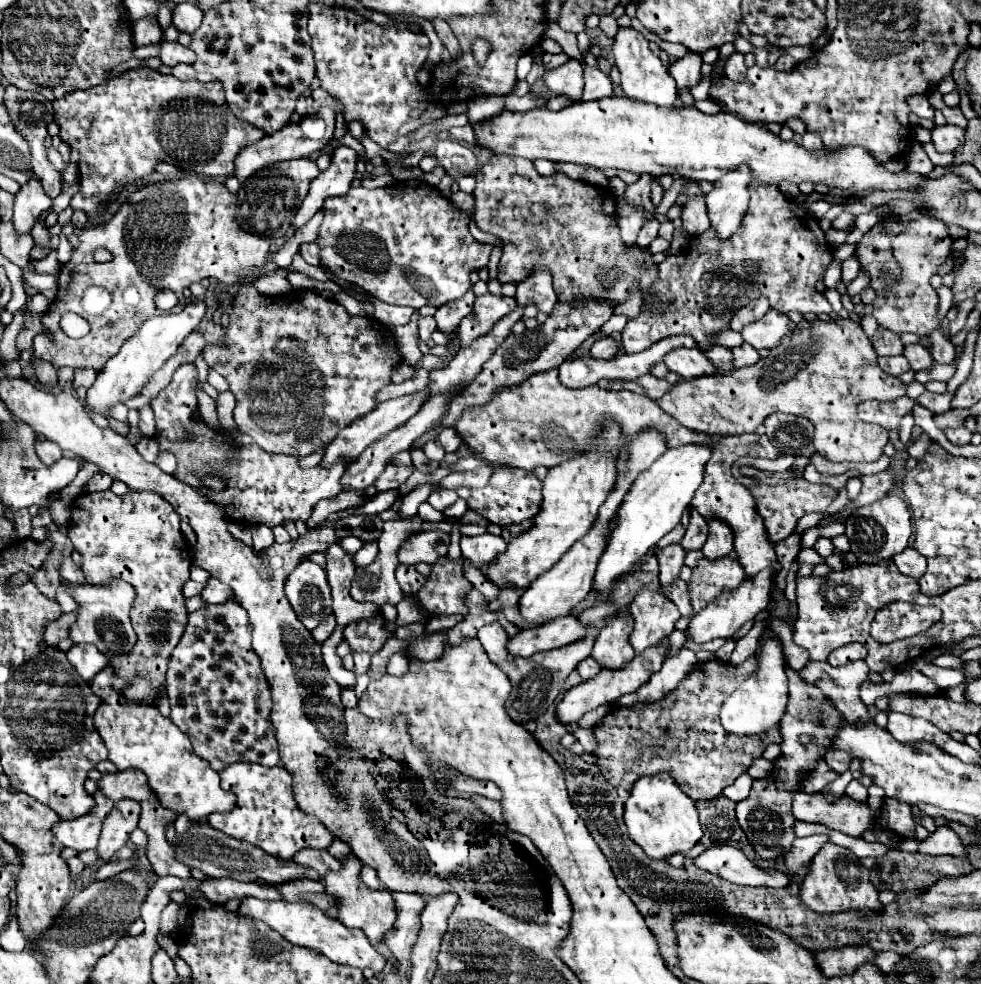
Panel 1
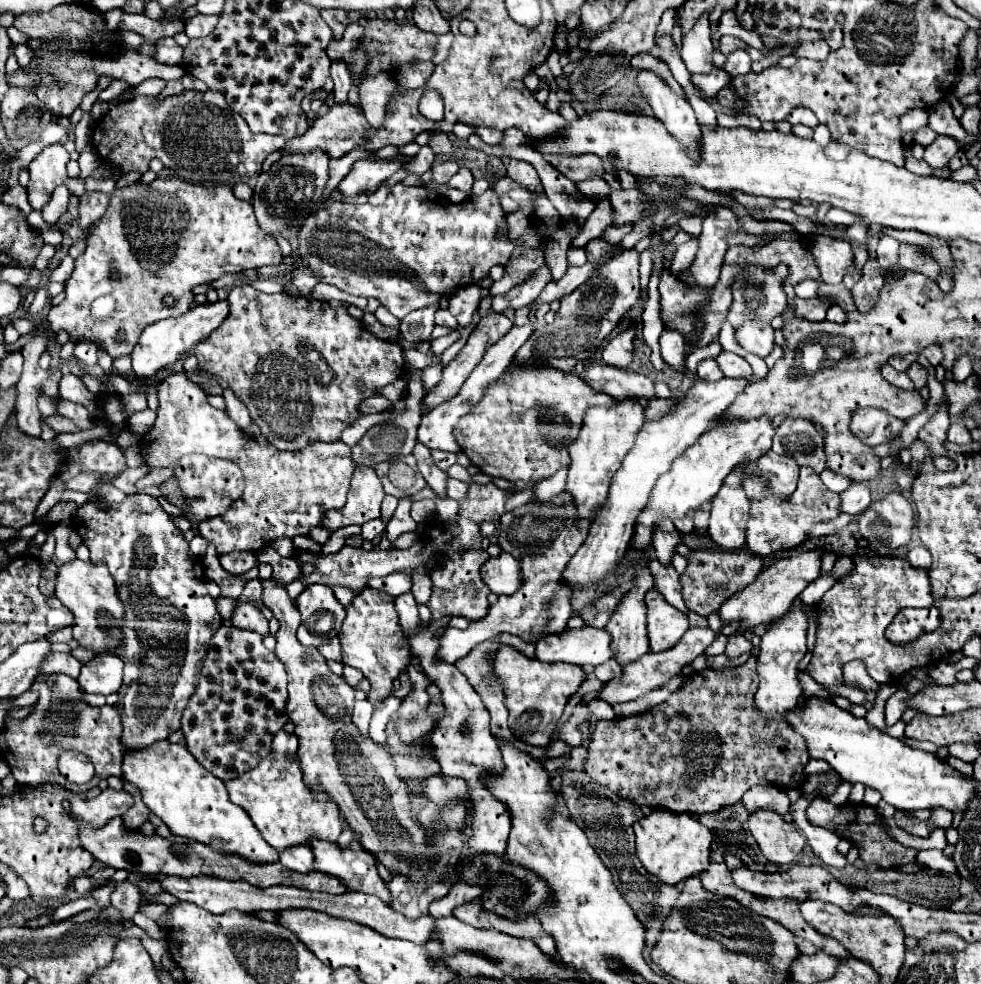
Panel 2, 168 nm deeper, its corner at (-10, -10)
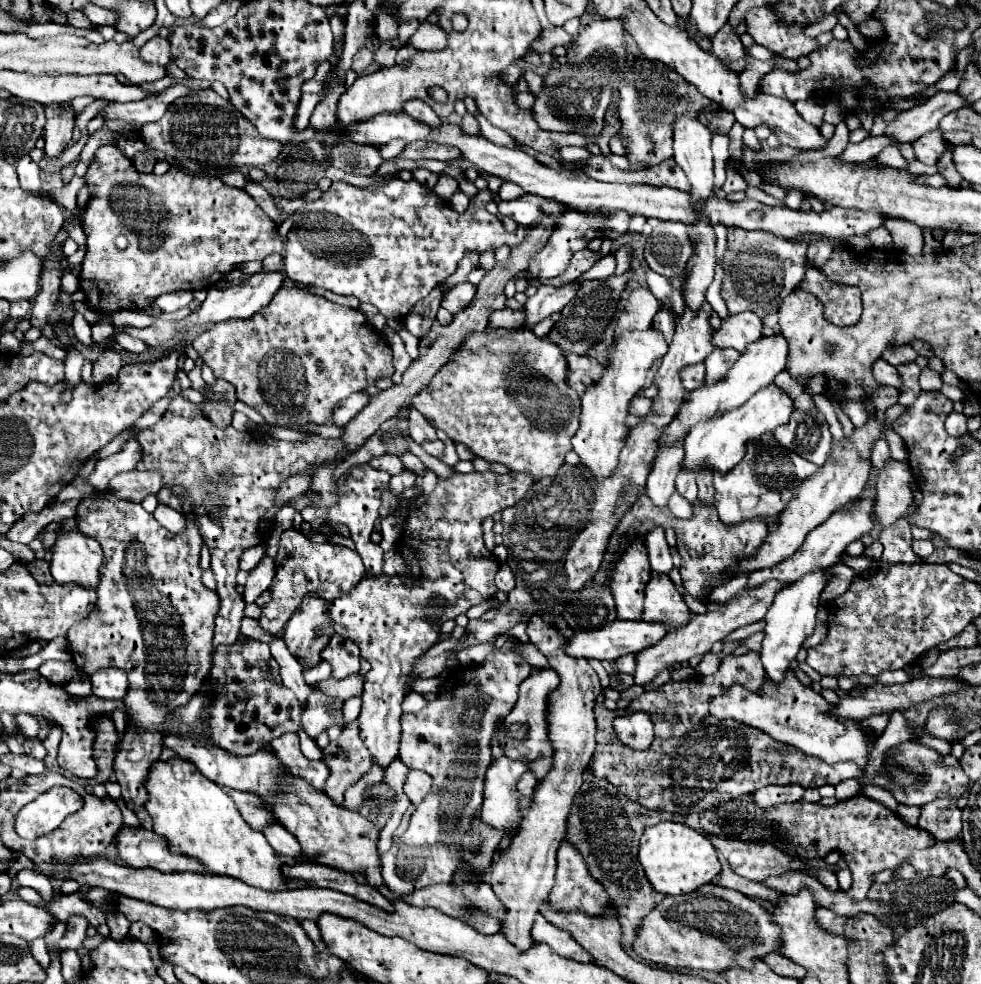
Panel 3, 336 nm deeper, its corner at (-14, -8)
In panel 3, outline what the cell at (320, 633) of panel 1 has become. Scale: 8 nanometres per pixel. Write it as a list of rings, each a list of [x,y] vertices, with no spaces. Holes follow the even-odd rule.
[[[333,634],[331,642],[323,650],[321,658],[331,664],[331,668],[333,668],[331,676],[337,680],[359,672],[359,660],[361,660],[359,646],[353,640],[347,640],[343,636]]]

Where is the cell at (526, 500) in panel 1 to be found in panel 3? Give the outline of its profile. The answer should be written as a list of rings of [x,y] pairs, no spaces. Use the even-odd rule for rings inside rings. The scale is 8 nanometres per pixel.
[[[510,471],[502,475],[487,472],[471,472],[471,474],[453,474],[447,480],[439,480],[431,494],[419,494],[413,498],[405,498],[403,494],[395,494],[389,486],[387,490],[399,500],[409,504],[407,522],[401,524],[401,542],[395,544],[395,550],[403,554],[407,574],[403,576],[377,576],[361,580],[347,596],[339,596],[327,602],[327,614],[333,622],[337,634],[351,638],[359,648],[361,656],[371,662],[371,670],[365,674],[363,684],[363,706],[359,714],[359,736],[367,744],[371,752],[371,760],[379,768],[387,768],[399,754],[399,734],[401,734],[401,702],[407,694],[409,672],[415,666],[415,660],[427,652],[439,638],[439,628],[445,620],[455,620],[459,614],[465,614],[471,606],[481,604],[487,596],[495,594],[495,574],[499,563],[493,558],[491,551],[485,548],[483,541],[482,521],[493,516],[521,500],[533,486],[534,480],[527,473]]]

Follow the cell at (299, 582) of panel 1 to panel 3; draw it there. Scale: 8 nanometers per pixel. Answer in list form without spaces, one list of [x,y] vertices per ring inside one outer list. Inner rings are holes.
[[[307,596],[285,626],[283,640],[303,668],[313,668],[321,662],[321,652],[335,634],[325,608],[323,600]]]

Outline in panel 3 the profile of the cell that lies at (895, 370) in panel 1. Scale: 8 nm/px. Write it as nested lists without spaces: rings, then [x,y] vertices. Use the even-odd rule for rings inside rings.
[[[879,358],[879,360],[873,364],[873,378],[875,378],[879,384],[889,384],[889,386],[901,388],[901,380],[899,380],[897,370],[895,370],[891,364],[887,364],[883,358]]]

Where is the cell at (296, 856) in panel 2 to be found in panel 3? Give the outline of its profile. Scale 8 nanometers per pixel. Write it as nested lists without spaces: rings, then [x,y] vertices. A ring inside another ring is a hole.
[[[271,824],[271,828],[267,828],[267,832],[263,832],[263,834],[265,834],[267,842],[269,842],[279,854],[299,858],[299,854],[301,854],[299,842],[297,842],[295,836],[291,836],[291,832],[287,832],[281,824]]]

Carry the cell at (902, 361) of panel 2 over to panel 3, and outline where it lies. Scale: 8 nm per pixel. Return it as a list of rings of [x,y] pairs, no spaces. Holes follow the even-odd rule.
[[[907,344],[903,346],[895,346],[895,348],[887,348],[881,356],[883,360],[887,360],[889,364],[893,366],[899,366],[899,364],[905,364],[905,362],[913,362],[917,358],[917,352]]]

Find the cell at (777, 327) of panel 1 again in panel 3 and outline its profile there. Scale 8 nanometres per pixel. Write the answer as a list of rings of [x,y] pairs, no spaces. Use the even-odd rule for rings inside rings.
[[[741,312],[735,316],[727,316],[721,320],[721,326],[713,330],[713,346],[719,348],[735,348],[737,352],[745,352],[745,346],[759,340],[763,334],[763,324],[759,316],[753,312]]]

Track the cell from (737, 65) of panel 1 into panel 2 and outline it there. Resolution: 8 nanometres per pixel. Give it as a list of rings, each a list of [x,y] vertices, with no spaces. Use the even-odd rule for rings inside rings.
[[[735,50],[733,54],[727,56],[725,70],[727,70],[727,74],[729,74],[731,78],[733,78],[733,76],[749,74],[749,72],[751,72],[751,58],[749,58],[749,54],[743,52],[743,50]]]

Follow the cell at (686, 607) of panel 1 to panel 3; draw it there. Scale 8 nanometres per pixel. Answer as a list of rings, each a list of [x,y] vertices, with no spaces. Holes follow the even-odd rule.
[[[653,526],[647,534],[645,534],[645,546],[649,550],[649,562],[651,568],[655,572],[661,574],[669,574],[669,570],[673,568],[673,560],[669,554],[669,544],[665,540],[663,528],[661,526]]]

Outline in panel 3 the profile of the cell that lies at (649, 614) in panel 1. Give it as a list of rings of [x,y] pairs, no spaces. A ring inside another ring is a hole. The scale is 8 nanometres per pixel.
[[[651,572],[651,580],[645,586],[645,606],[641,618],[645,622],[663,622],[671,630],[677,630],[689,622],[689,608],[669,576]]]

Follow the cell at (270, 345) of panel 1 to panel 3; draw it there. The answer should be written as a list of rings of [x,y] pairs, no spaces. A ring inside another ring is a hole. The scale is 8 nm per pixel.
[[[283,286],[271,304],[255,316],[247,320],[227,320],[205,330],[193,342],[193,348],[217,378],[223,378],[237,388],[237,398],[241,402],[255,408],[269,424],[275,426],[307,422],[331,424],[331,412],[339,400],[345,400],[349,394],[373,386],[377,378],[391,376],[395,372],[389,344],[367,322],[357,324],[357,310],[329,302],[309,290],[287,286]]]

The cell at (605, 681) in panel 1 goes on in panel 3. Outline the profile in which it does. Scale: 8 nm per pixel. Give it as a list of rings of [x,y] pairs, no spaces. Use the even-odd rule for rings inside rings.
[[[767,580],[767,584],[759,586],[759,588],[743,588],[733,600],[729,600],[725,604],[725,608],[715,610],[715,612],[705,612],[705,614],[695,614],[691,616],[691,624],[687,624],[687,628],[679,628],[679,632],[669,632],[663,640],[659,640],[657,644],[653,644],[653,648],[645,648],[643,652],[637,654],[637,670],[635,670],[635,684],[645,686],[649,684],[663,668],[671,670],[677,662],[685,662],[691,660],[693,656],[703,656],[711,650],[711,646],[715,642],[721,642],[727,634],[731,634],[733,630],[759,622],[765,618],[769,606],[773,604],[775,594],[781,590],[783,586],[777,584],[777,580]]]

